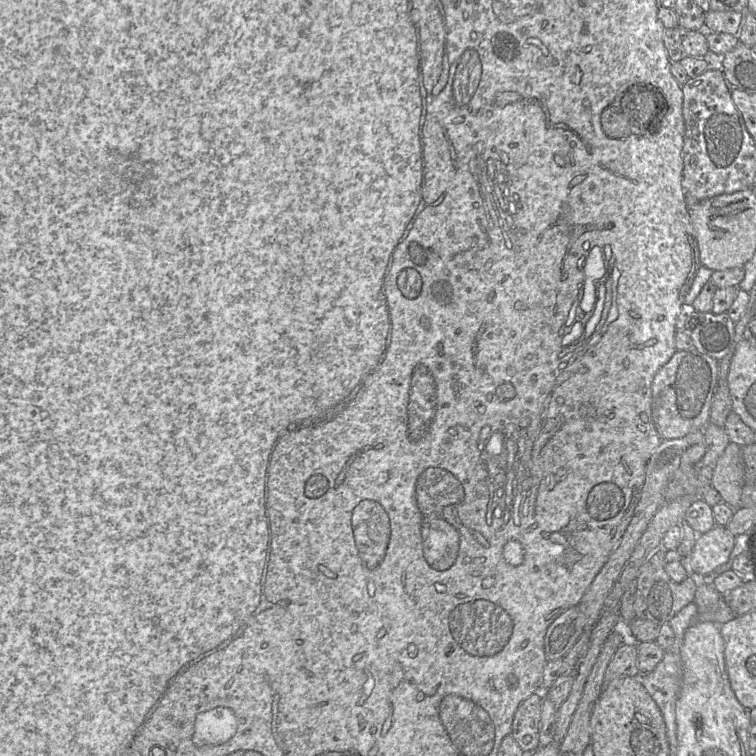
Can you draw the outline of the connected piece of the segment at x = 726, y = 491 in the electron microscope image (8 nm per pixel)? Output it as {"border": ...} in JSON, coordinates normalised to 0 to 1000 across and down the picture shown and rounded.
{"border":[[[966,585],[950,607],[944,619],[940,643],[954,655],[956,663],[971,673],[979,671],[984,642],[984,612],[980,606],[981,591]]]}

